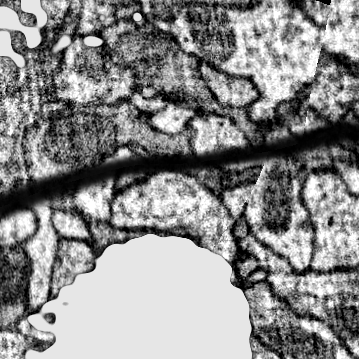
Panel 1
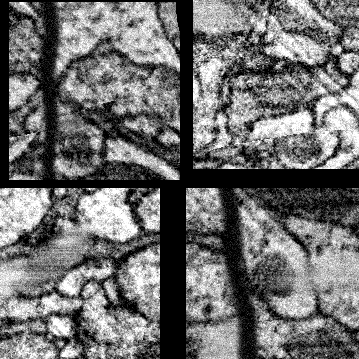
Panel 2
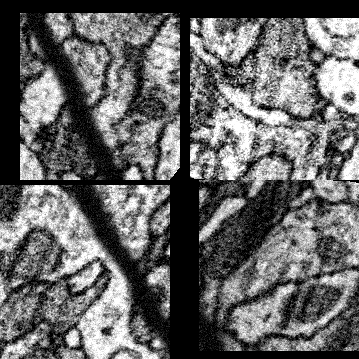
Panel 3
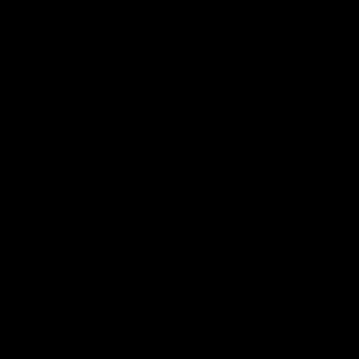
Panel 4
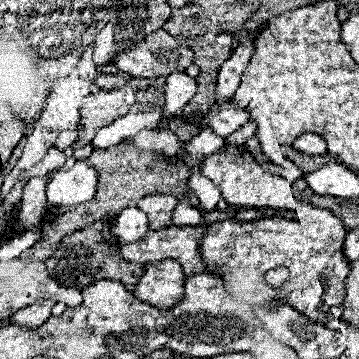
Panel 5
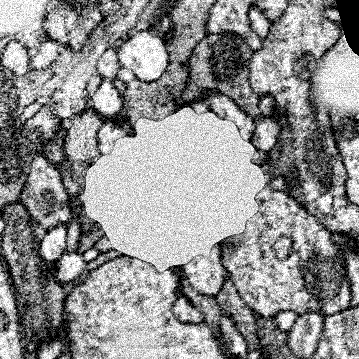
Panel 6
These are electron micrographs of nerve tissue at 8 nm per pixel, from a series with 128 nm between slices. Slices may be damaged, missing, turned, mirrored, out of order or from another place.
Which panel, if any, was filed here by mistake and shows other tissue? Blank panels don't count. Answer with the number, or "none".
none

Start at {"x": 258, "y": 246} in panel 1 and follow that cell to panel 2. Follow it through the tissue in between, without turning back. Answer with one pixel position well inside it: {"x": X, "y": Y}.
{"x": 321, "y": 341}

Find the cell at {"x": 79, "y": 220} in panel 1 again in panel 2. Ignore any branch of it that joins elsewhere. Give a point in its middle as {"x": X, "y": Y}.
{"x": 64, "y": 227}

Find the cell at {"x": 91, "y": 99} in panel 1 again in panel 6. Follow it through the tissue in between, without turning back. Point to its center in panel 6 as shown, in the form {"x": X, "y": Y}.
{"x": 45, "y": 195}

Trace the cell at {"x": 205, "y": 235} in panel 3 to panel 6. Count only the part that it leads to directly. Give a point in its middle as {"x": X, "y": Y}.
{"x": 229, "y": 332}

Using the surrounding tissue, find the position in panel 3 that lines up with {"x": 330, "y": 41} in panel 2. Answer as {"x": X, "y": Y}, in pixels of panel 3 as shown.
{"x": 41, "y": 354}

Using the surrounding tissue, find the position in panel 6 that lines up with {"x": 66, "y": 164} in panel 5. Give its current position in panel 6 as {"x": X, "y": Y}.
{"x": 125, "y": 69}

